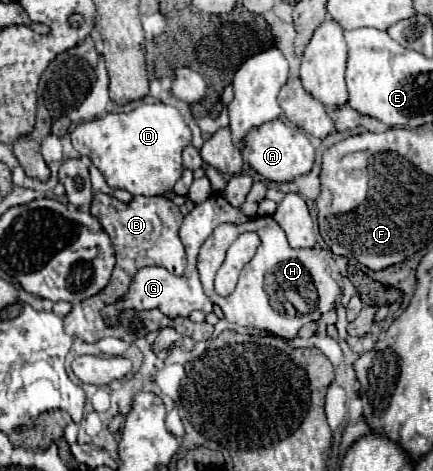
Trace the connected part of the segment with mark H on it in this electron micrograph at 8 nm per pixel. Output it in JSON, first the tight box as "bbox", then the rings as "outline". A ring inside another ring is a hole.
{"bbox":[197,217,341,339],"outline":[[[255,217],[241,225],[219,225],[201,247],[197,269],[205,295],[223,309],[229,323],[261,329],[283,339],[293,339],[303,325],[317,321],[323,313],[335,309],[341,297],[341,289],[331,277],[331,253],[321,247],[293,249],[287,241],[285,231],[273,217]],[[245,231],[255,231],[259,235],[259,249],[255,257],[243,267],[235,291],[229,297],[219,297],[213,291],[213,277],[221,267],[233,239]]]}

